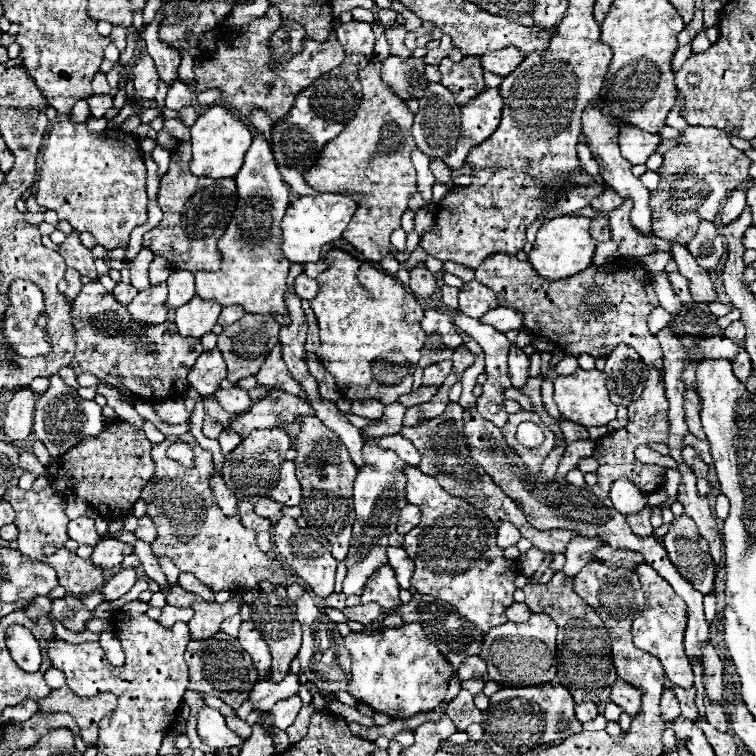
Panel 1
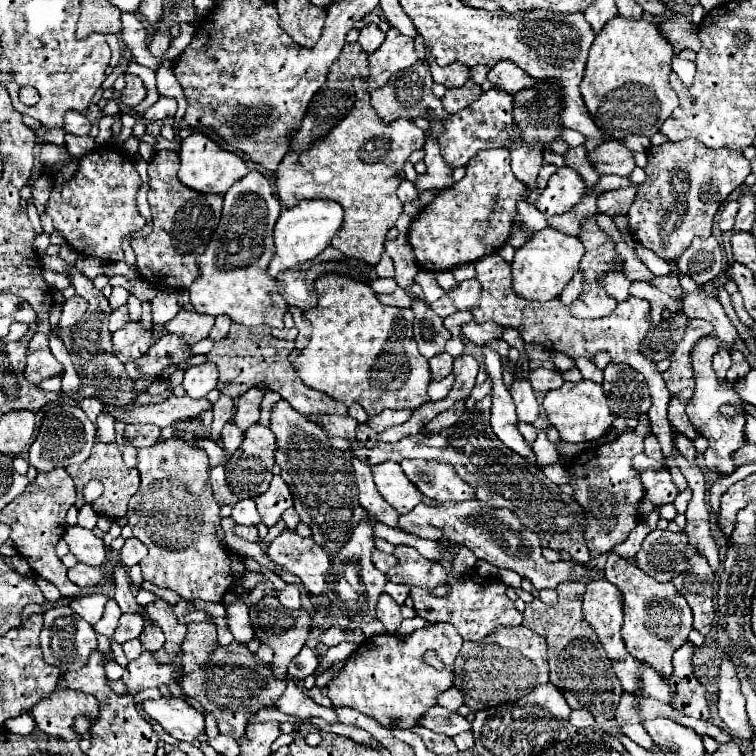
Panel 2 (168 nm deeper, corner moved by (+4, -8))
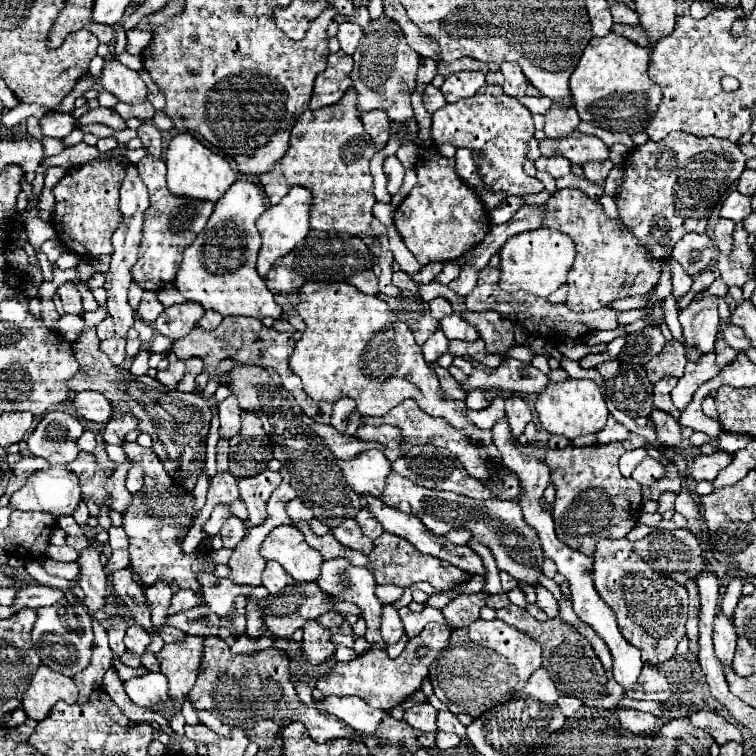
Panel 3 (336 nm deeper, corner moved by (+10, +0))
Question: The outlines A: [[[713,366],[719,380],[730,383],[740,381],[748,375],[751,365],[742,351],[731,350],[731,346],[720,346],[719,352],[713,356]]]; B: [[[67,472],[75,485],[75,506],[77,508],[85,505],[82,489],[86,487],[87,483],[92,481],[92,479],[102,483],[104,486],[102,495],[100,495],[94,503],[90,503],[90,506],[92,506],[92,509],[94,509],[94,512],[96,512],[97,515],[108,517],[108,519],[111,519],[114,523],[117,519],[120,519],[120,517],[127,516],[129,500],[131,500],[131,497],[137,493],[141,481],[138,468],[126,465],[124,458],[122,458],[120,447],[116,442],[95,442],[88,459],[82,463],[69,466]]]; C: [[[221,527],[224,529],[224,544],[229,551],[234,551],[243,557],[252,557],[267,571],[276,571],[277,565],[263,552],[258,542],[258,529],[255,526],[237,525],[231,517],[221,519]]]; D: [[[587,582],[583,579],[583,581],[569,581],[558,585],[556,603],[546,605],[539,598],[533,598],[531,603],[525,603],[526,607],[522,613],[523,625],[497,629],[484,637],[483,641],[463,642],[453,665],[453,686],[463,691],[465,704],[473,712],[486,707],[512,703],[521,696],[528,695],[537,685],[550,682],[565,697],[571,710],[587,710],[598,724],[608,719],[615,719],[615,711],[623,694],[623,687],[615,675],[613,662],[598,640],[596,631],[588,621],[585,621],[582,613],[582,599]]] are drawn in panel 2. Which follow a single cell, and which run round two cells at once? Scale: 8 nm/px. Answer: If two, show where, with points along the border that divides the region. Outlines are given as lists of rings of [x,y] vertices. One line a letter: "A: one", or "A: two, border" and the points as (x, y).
A: two, border (731, 350), (731, 364), (725, 372), (726, 379)
B: one
C: two, border (237, 525), (234, 530), (236, 534), (256, 542)
D: two, border (523, 625), (537, 632), (546, 641), (549, 681)

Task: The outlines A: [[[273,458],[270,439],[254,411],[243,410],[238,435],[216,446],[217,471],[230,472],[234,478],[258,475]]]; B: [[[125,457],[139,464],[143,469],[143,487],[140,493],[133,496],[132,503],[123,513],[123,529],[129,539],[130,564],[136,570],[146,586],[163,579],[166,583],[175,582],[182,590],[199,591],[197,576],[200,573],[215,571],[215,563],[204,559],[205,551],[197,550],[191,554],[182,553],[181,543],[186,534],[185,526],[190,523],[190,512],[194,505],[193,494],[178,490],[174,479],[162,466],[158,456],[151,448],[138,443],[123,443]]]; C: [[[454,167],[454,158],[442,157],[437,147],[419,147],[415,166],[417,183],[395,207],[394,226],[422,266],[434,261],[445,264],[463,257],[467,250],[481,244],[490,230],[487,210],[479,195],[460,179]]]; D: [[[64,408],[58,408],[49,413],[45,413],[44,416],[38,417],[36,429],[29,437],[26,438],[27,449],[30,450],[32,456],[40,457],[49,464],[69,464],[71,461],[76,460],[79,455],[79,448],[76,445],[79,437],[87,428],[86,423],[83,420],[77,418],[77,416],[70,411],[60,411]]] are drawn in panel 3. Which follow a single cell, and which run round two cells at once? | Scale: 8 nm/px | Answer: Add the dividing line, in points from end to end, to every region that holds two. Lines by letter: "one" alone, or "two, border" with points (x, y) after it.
A: two, border (229, 440), (228, 456), (229, 471)
B: one
C: one
D: one

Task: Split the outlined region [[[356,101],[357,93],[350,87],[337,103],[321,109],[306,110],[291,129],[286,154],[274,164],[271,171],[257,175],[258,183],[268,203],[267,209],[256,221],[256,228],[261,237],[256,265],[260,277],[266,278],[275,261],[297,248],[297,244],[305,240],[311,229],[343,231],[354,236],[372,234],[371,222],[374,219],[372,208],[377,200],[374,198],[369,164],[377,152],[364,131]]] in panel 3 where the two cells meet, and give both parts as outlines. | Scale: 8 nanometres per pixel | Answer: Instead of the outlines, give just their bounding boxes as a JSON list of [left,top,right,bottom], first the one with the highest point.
[[258,87,377,235],[256,187,312,278]]

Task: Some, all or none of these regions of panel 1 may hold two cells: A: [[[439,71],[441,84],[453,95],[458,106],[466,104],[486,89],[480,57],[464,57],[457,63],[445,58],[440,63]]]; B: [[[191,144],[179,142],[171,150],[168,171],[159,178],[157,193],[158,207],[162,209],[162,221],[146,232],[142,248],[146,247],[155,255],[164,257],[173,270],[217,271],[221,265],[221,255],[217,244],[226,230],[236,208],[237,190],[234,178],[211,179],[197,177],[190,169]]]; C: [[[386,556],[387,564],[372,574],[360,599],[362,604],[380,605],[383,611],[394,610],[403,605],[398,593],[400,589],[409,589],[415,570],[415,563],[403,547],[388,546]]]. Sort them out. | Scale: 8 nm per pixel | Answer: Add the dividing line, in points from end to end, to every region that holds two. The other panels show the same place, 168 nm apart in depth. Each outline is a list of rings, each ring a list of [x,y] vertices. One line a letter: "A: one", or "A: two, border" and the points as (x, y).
A: one
B: one
C: two, border (386, 564), (392, 569), (395, 579), (401, 588)

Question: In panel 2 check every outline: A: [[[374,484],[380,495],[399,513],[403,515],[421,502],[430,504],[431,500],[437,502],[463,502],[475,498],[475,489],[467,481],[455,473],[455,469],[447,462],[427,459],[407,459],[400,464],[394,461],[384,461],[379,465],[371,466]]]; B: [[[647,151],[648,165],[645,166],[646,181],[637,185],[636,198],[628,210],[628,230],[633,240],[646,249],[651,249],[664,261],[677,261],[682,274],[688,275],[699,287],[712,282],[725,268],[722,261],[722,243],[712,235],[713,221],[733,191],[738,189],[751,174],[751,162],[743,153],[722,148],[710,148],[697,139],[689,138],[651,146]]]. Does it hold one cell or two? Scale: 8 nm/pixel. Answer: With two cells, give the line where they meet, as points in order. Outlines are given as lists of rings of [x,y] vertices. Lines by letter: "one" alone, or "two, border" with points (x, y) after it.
A: two, border (400, 464), (400, 468), (405, 476), (430, 500)
B: two, border (711, 234), (708, 236), (696, 236), (679, 255), (677, 260)

